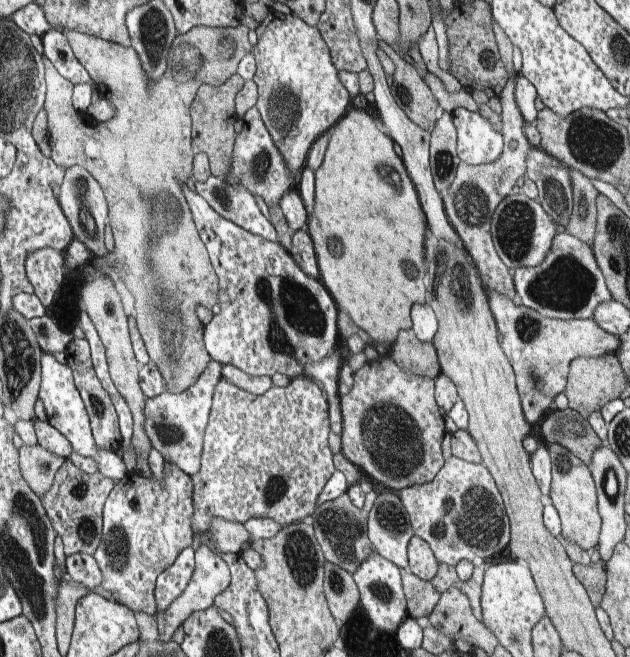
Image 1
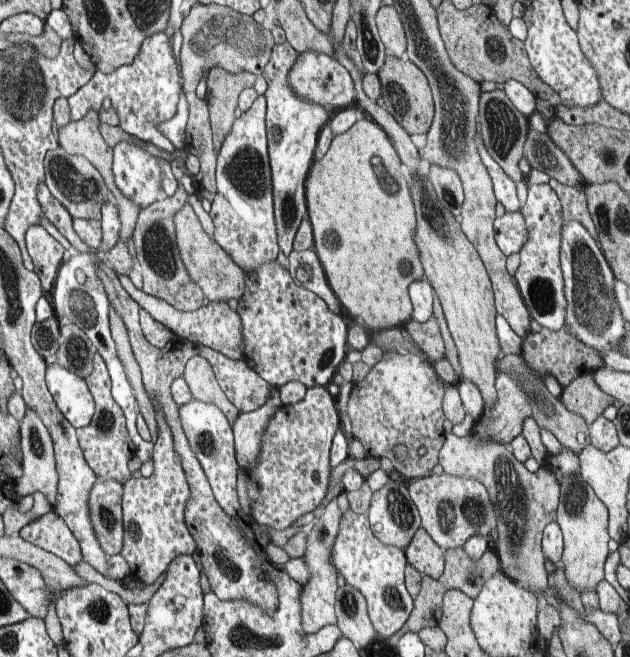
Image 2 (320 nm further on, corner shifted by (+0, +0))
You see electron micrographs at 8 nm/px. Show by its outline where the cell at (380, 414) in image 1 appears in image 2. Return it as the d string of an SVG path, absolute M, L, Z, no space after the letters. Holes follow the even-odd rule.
M384 351L383 359L380 360L380 362L377 362L377 364L370 370L370 372L367 374L366 378L360 382L355 383L351 396L348 403L348 411L349 411L349 417L352 424L352 432L353 432L353 438L356 440L359 440L364 448L367 450L367 456L372 456L372 458L380 459L382 456L388 457L395 466L395 475L400 477L401 479L417 479L420 477L427 477L432 475L432 468L438 464L438 450L440 448L443 448L444 442L444 428L442 428L442 424L444 424L444 415L445 412L442 412L442 398L445 398L444 396L444 384L442 384L442 378L438 375L438 373L435 371L435 368L432 368L426 360L422 360L420 356L417 356L416 354L412 354L409 351L407 353L399 353L398 351ZM397 444L403 444L404 446L408 447L408 456L407 459L404 462L400 462L396 458L396 455L393 453L394 447Z

